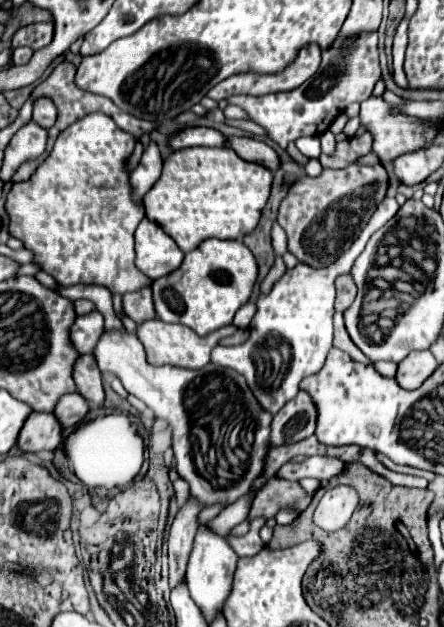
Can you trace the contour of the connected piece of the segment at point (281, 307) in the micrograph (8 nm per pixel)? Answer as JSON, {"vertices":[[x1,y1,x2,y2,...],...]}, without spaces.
{"vertices":[[388,196,374,212,374,216,370,218,370,222,366,224,366,228,362,230,362,236,330,266,326,268,310,268,308,264,296,264,294,268,286,270,284,276,272,286,272,290,268,294,260,294,256,298,256,314,250,322,250,336,244,344,240,346,216,346,212,350,212,362,214,364,220,364,220,366,226,366,226,368,232,368,236,372,240,372,250,390,254,392,254,396,258,398,258,402,262,404,262,408,266,408,270,414,276,414,288,400,292,400,296,394,298,394,298,384,318,372,326,360,326,354,328,350,332,348,332,316,334,316,334,280,338,274,344,274,344,272,350,272,354,260,360,256,360,252,364,250,368,238,380,230,388,220,392,220,396,216,396,212,400,210,400,204,396,202,394,196]]}

